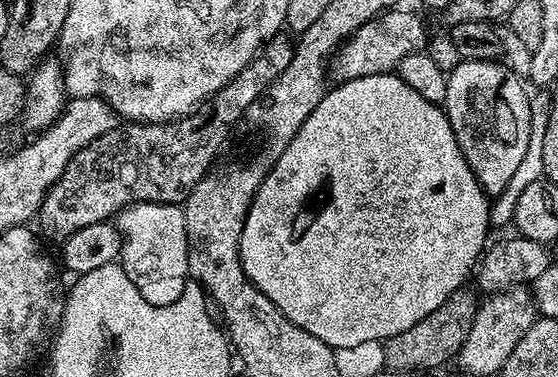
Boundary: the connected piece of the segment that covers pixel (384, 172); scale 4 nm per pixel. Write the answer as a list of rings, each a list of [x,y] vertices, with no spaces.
[[[394,73],[368,75],[360,79],[352,79],[351,81],[335,84],[320,99],[320,103],[316,103],[316,111],[312,111],[312,115],[308,115],[308,119],[304,119],[300,131],[296,131],[296,135],[290,140],[286,150],[278,156],[278,162],[266,174],[264,183],[260,183],[258,193],[252,199],[252,207],[244,219],[244,231],[240,231],[240,259],[244,267],[244,275],[248,275],[250,282],[261,293],[268,295],[268,299],[272,299],[272,303],[276,303],[276,307],[280,307],[280,311],[284,311],[284,315],[288,315],[288,319],[292,319],[292,323],[296,323],[296,327],[308,331],[308,335],[316,335],[316,339],[324,339],[324,343],[328,343],[330,348],[335,351],[341,351],[341,349],[358,349],[361,345],[368,344],[369,341],[385,342],[387,338],[408,330],[408,327],[415,326],[416,323],[420,322],[420,319],[424,319],[426,315],[435,311],[436,307],[440,307],[454,291],[467,284],[468,280],[466,280],[466,276],[469,273],[471,276],[475,272],[476,266],[488,245],[486,236],[492,233],[490,226],[491,206],[491,198],[487,197],[486,192],[480,187],[480,183],[476,179],[472,167],[468,167],[468,163],[460,151],[460,143],[456,143],[456,135],[452,131],[450,120],[446,117],[445,108],[442,105],[433,105],[428,99],[422,98],[421,95],[416,95],[416,91],[412,91],[412,87],[408,87],[408,83],[404,83]]]

